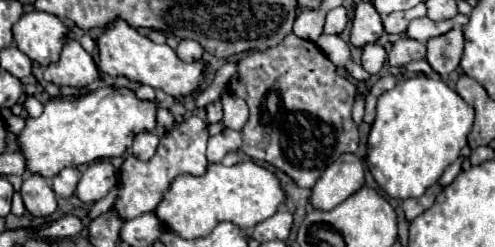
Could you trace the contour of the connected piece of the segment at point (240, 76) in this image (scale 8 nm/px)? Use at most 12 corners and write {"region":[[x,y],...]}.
{"region":[[288,34],[244,52],[242,150],[312,188],[358,148],[356,86]]}

